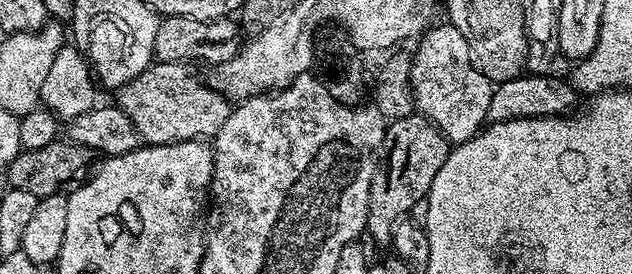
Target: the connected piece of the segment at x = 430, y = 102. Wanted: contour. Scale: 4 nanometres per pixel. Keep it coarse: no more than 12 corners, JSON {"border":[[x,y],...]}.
{"border":[[450,23],[412,53],[415,112],[450,143],[485,128],[494,85]]}

